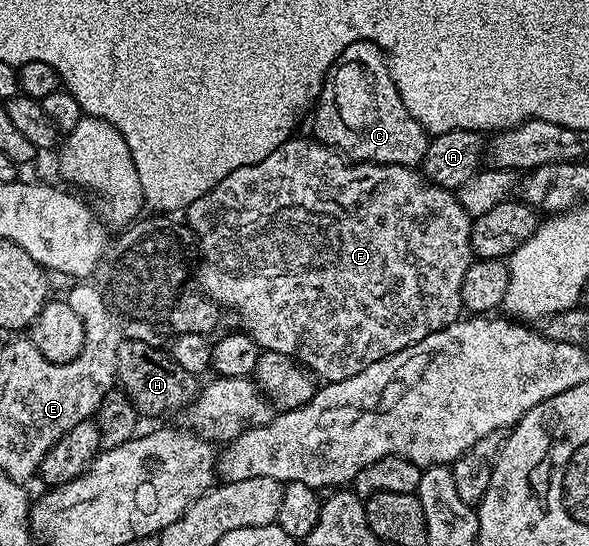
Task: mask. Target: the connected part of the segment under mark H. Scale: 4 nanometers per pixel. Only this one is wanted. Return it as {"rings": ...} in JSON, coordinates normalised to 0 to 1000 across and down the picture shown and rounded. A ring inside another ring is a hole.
{"rings":[[[207,621],[199,650],[199,703],[207,718],[222,729],[234,756],[246,762],[273,762],[292,747],[306,749],[324,733],[334,731],[338,716],[336,690],[324,687],[304,663],[297,663],[285,643],[272,636]]]}

